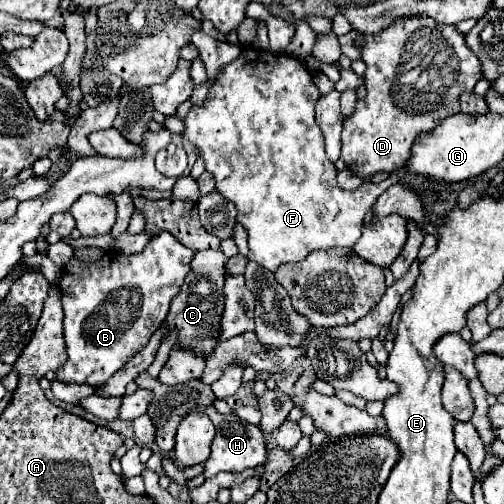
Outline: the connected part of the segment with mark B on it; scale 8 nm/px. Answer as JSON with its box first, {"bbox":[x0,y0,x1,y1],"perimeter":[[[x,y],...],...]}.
{"bbox":[56,233,194,387],"perimeter":[[[168,233],[156,235],[140,253],[134,255],[122,255],[112,253],[110,257],[104,257],[96,263],[80,261],[76,255],[64,265],[64,273],[60,279],[60,291],[62,291],[62,307],[64,307],[64,337],[66,337],[66,349],[68,359],[66,363],[56,371],[58,381],[64,383],[86,383],[92,387],[98,387],[106,383],[120,367],[126,365],[128,359],[132,359],[152,337],[152,333],[160,327],[160,323],[168,315],[168,307],[172,297],[180,291],[180,285],[190,269],[194,251],[184,247],[176,237]]]}

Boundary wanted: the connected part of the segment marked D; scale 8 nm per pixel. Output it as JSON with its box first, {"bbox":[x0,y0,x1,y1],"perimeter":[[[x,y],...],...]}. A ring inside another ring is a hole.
{"bbox":[342,17,482,179],"perimeter":[[[428,17],[400,19],[388,29],[380,31],[380,35],[366,35],[362,61],[366,63],[364,83],[368,93],[364,99],[356,101],[354,113],[346,117],[342,131],[342,159],[346,163],[346,169],[362,179],[372,177],[380,171],[392,173],[404,167],[414,139],[420,133],[438,127],[446,117],[456,115],[460,111],[460,95],[464,91],[474,91],[474,85],[482,79],[480,61],[468,49],[464,35],[460,35],[452,25],[440,25]],[[406,23],[412,23],[412,31],[406,29]]]}

